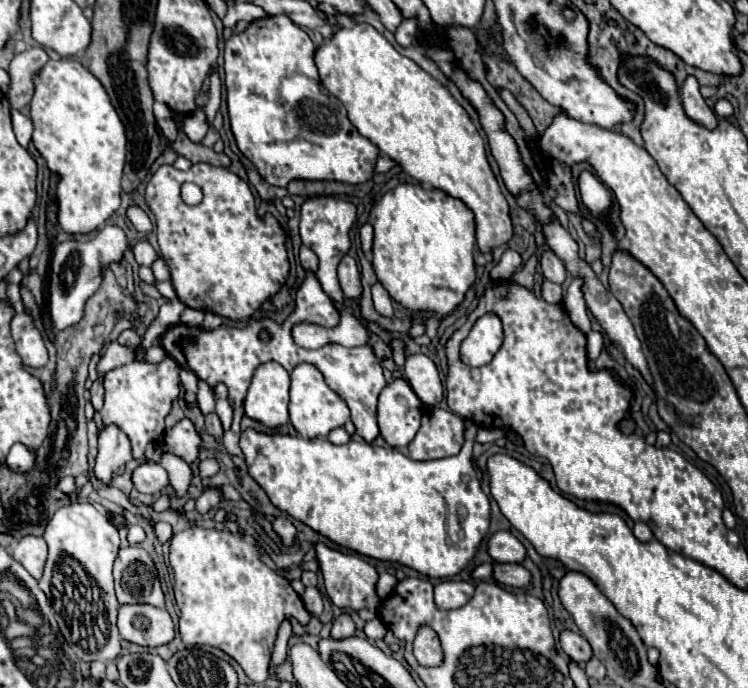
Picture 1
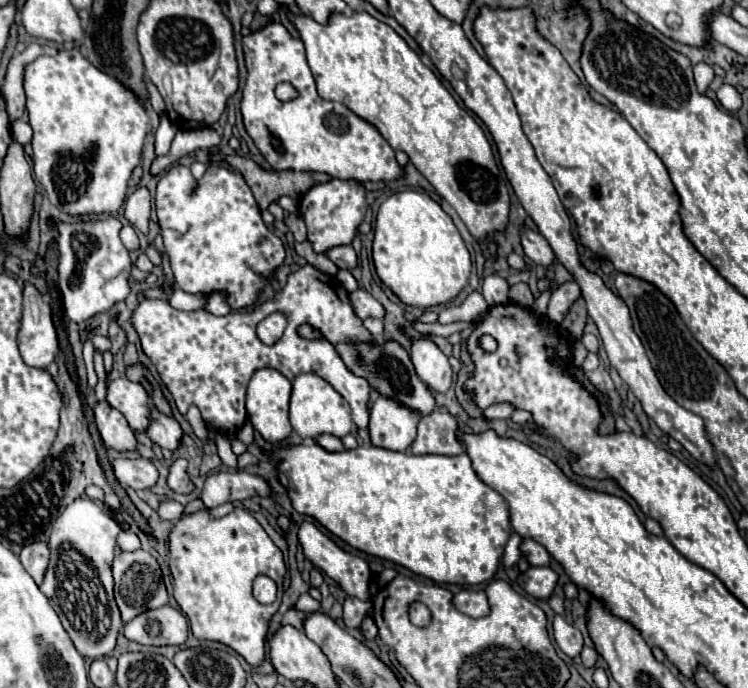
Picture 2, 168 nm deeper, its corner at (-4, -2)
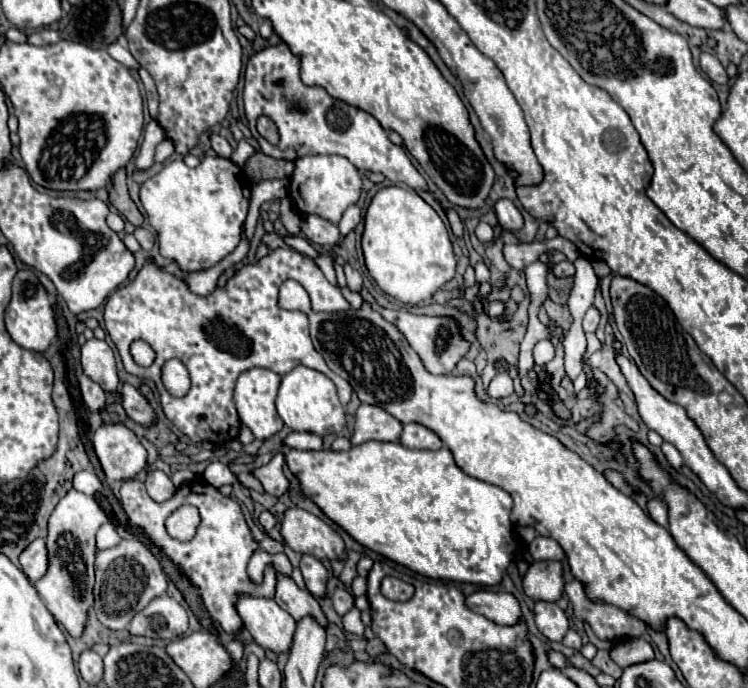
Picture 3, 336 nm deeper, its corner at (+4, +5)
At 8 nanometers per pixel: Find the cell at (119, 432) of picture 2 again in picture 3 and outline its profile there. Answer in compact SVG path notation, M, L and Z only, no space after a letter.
M88 375L80 377L80 393L84 403L92 409L92 411L102 411L106 405L106 397L104 391L100 389L100 385L96 385Z

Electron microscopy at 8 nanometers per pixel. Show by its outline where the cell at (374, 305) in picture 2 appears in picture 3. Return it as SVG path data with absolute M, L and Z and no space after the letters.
M362 289L362 295L368 303L372 303L372 307L376 311L380 311L390 323L394 323L400 333L408 339L408 343L412 345L412 349L420 355L420 359L424 361L426 369L434 375L446 375L446 373L452 373L454 367L458 365L458 361L468 353L470 349L470 343L462 337L460 333L460 325L456 323L456 319L452 317L432 317L432 315L414 315L414 313L408 313L408 311L390 311L390 309L382 309L376 299L366 291Z

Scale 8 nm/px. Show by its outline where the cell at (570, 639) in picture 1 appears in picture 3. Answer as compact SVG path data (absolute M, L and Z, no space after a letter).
M536 601L534 605L534 621L538 631L550 639L550 641L562 641L562 637L568 631L568 619L564 611L556 603L548 601Z

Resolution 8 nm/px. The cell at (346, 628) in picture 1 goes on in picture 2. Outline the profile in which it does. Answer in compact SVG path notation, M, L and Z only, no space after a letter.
M346 597L343 603L342 615L346 627L359 628L370 608L372 608L370 600L362 601L357 598Z

